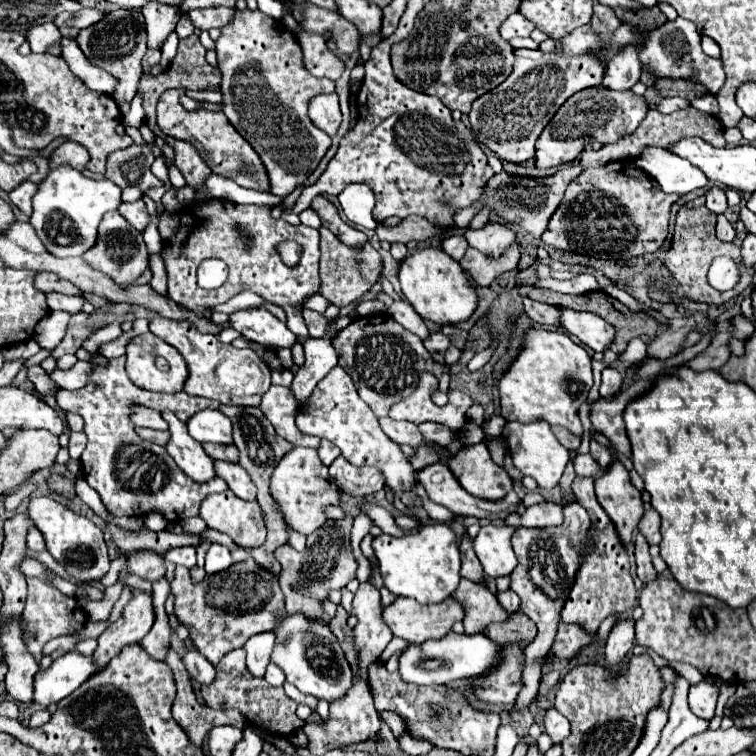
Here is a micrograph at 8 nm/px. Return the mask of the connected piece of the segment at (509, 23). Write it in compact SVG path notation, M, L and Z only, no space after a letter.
M514 13L514 15L510 15L500 25L500 35L504 39L510 39L510 37L528 37L532 33L532 29L534 29L534 25L526 17L522 17L520 13Z

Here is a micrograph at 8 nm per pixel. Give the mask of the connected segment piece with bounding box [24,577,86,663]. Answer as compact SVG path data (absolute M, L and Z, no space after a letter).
M28 577L26 583L28 583L28 597L26 597L26 607L24 607L24 619L28 619L26 645L28 645L28 651L36 657L36 663L40 663L42 647L54 637L68 635L76 629L82 629L86 623L86 613L80 607L78 599L62 595L58 589L44 585L40 579Z

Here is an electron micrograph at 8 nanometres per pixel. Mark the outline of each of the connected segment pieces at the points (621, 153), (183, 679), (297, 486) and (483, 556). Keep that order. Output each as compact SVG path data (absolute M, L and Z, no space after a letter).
M650 109L648 115L644 117L644 121L638 125L638 129L628 135L628 137L622 137L620 141L612 143L612 145L604 145L600 151L583 151L581 153L580 165L583 167L596 167L606 165L608 161L618 161L618 159L624 159L624 157L632 157L632 155L638 155L642 147L668 147L670 143L678 141L680 137L702 137L704 141L708 141L710 145L714 147L724 147L726 141L724 141L724 127L720 125L720 121L716 121L714 115L708 115L708 113L702 113L702 111L676 111L676 113L670 113L670 115L664 115L656 109Z
M168 649L164 663L172 669L174 681L178 687L176 701L172 707L172 717L184 729L184 733L188 735L188 739L194 747L202 745L202 741L212 725L234 725L238 729L244 729L244 725L246 725L244 715L238 709L216 711L216 709L210 709L208 705L200 705L196 701L188 671L184 671L180 655L174 649Z
M294 447L278 461L270 477L270 493L280 505L284 521L302 535L312 533L326 521L326 515L322 511L324 505L338 505L340 501L340 493L334 481L328 477L328 467L322 465L316 449L308 447Z
M484 525L474 539L474 551L484 567L484 573L490 577L502 577L510 575L516 567L516 555L510 545L510 537L516 531L516 527L496 527L496 525Z

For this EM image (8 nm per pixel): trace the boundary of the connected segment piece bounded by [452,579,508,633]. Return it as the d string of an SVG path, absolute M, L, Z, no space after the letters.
M462 579L452 597L464 607L464 629L466 633L482 633L488 623L504 621L508 613L482 583Z

